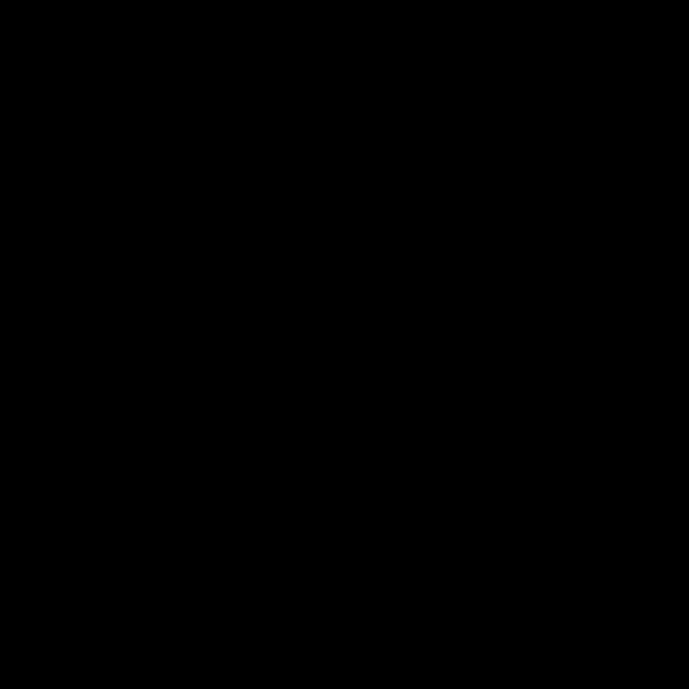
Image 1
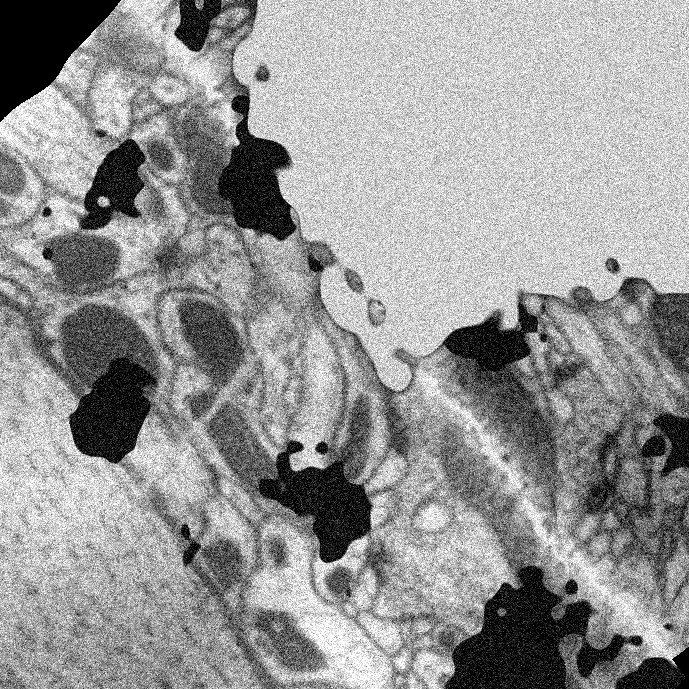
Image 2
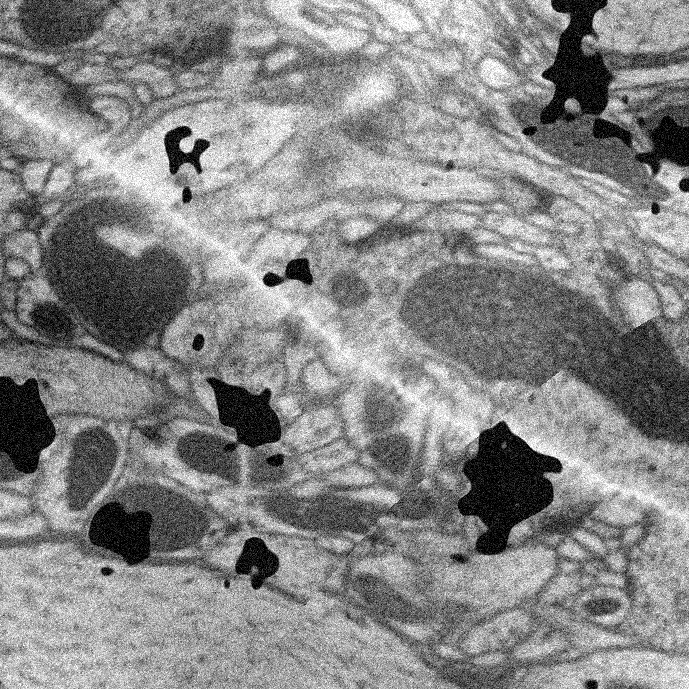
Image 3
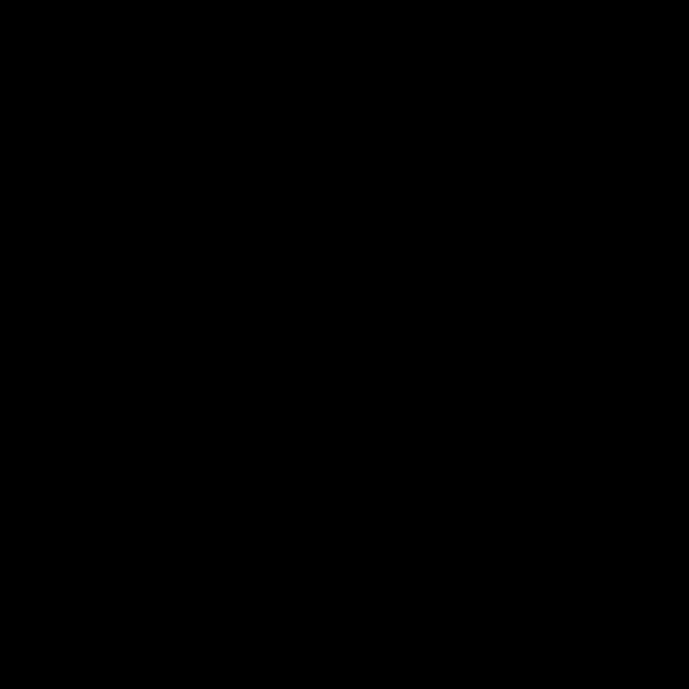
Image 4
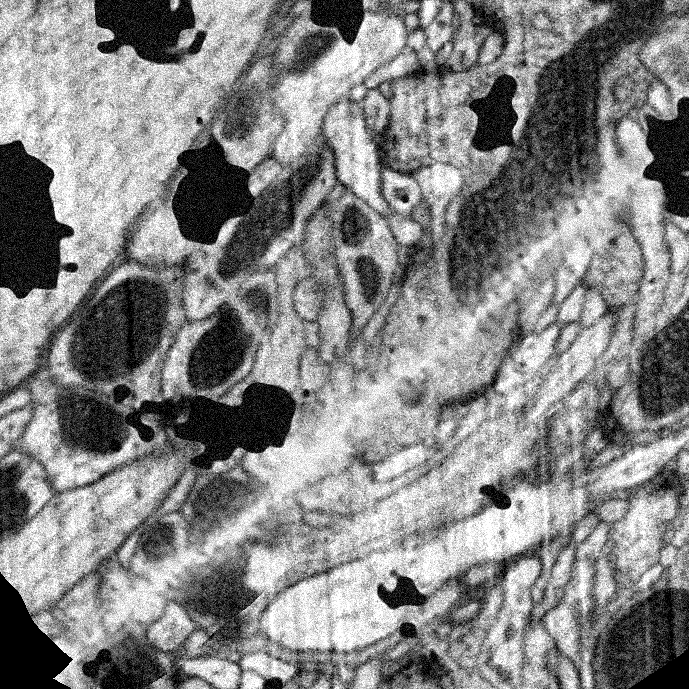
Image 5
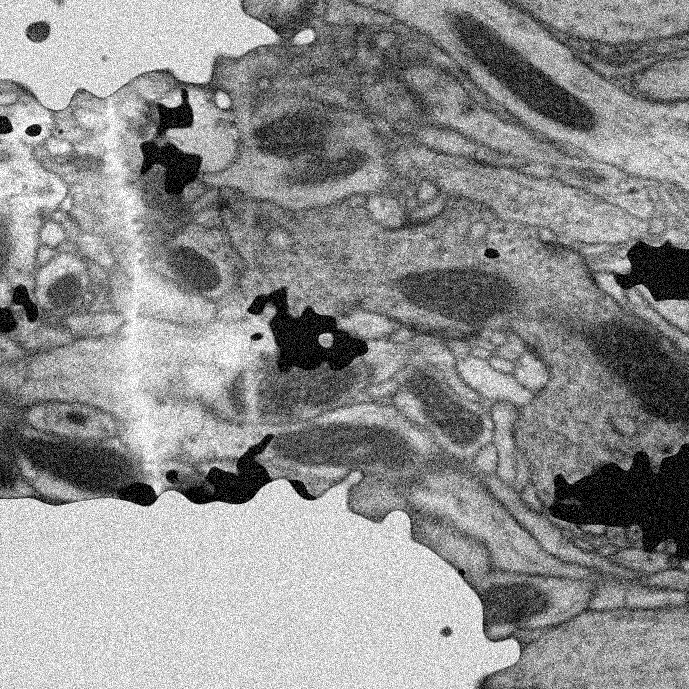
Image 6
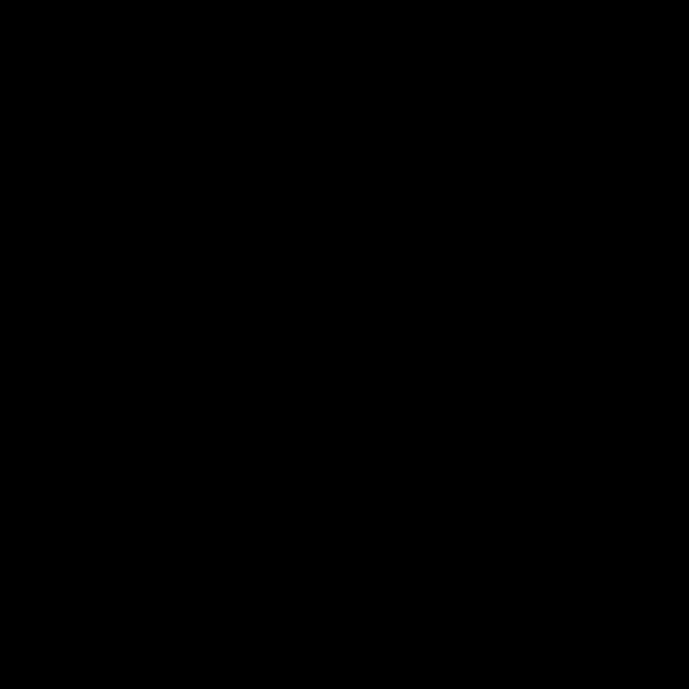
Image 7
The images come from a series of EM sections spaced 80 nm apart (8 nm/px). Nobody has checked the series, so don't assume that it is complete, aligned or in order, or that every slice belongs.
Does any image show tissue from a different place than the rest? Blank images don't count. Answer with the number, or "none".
none

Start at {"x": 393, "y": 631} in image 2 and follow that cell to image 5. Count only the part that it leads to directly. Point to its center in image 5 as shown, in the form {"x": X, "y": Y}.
{"x": 407, "y": 61}

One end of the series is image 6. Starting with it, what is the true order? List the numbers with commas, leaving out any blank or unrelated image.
6, 3, 5, 2

